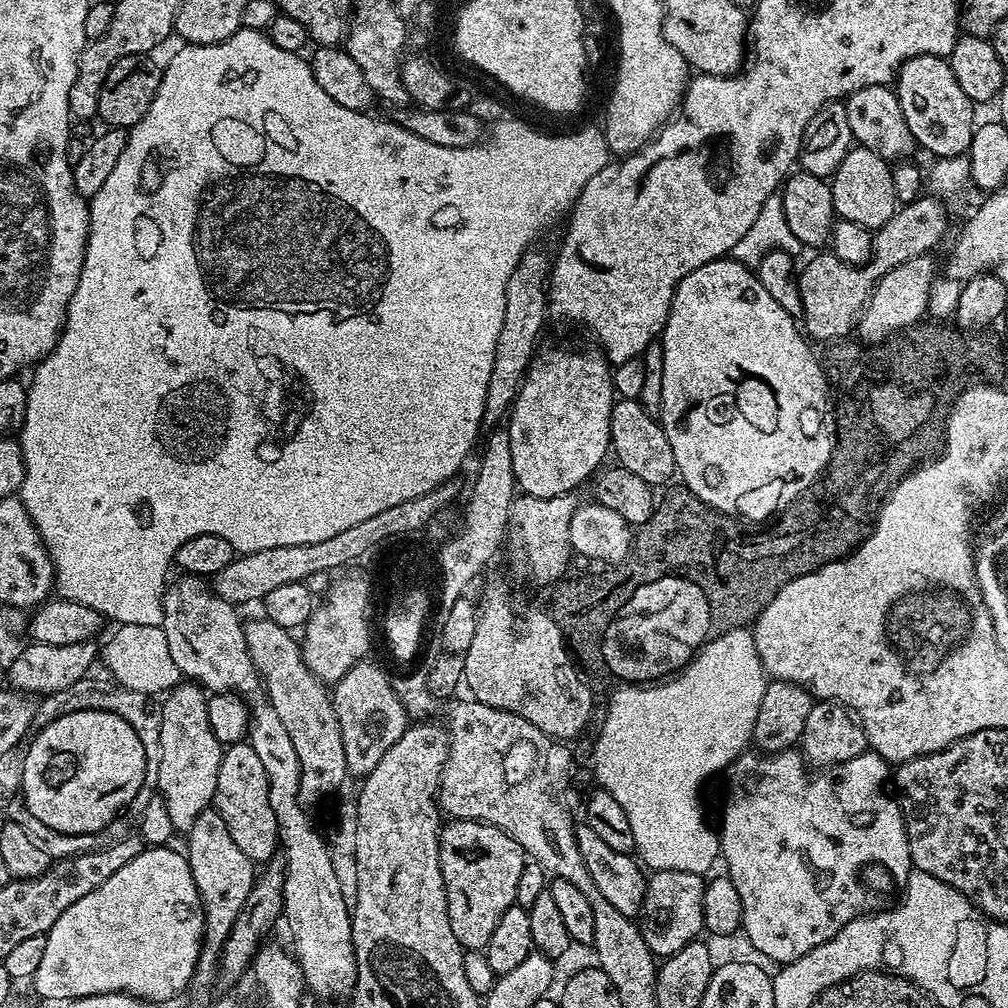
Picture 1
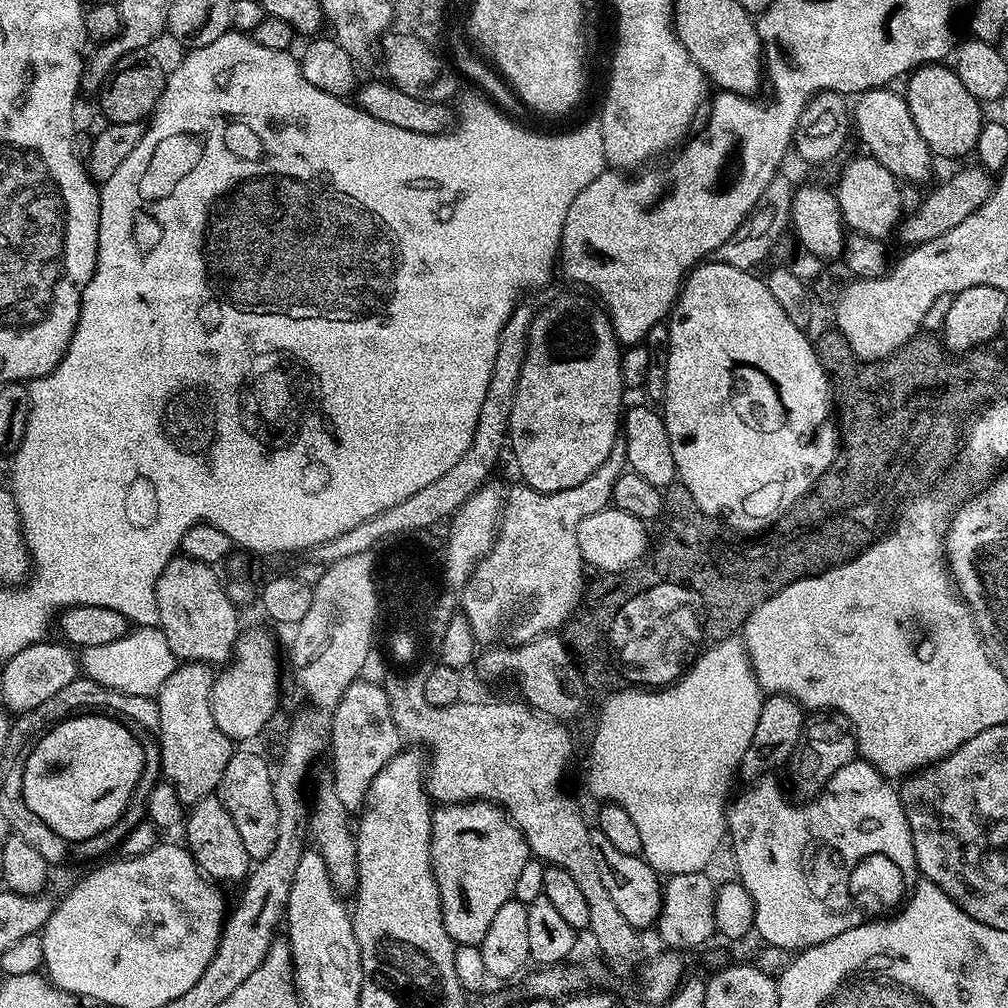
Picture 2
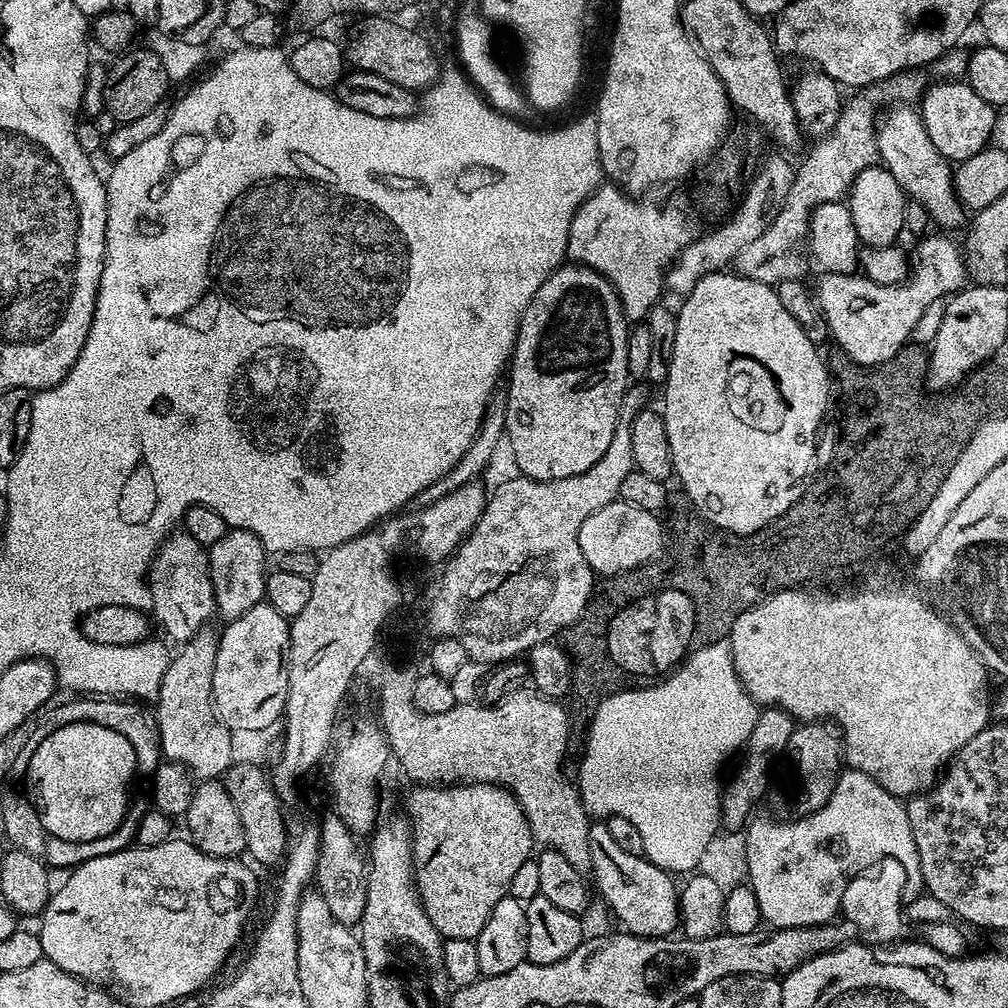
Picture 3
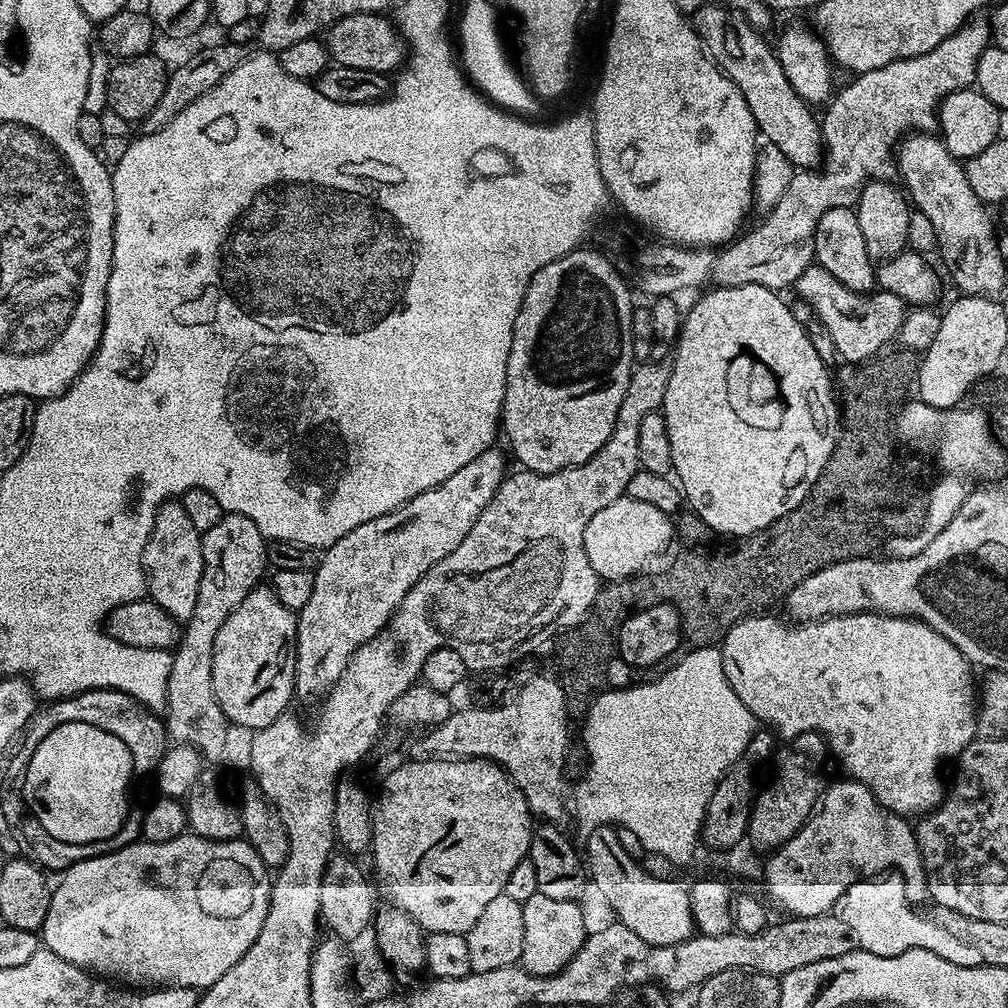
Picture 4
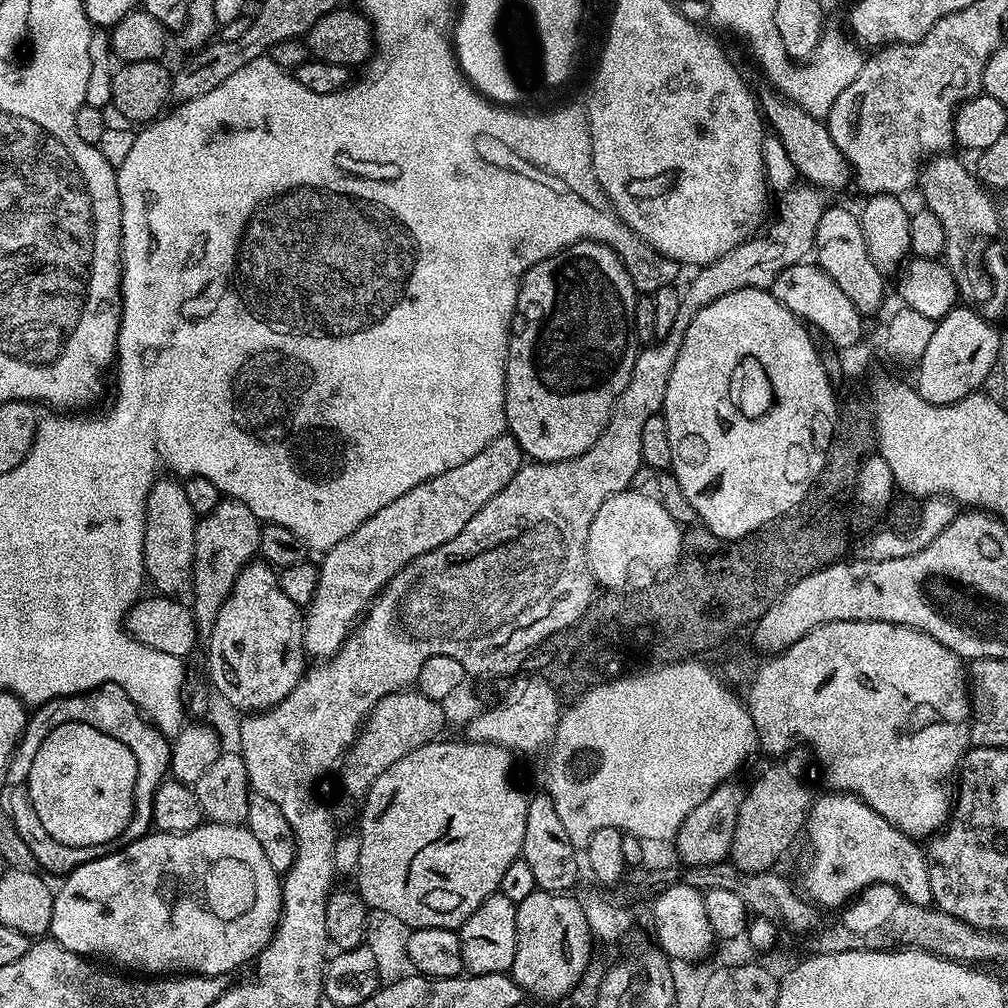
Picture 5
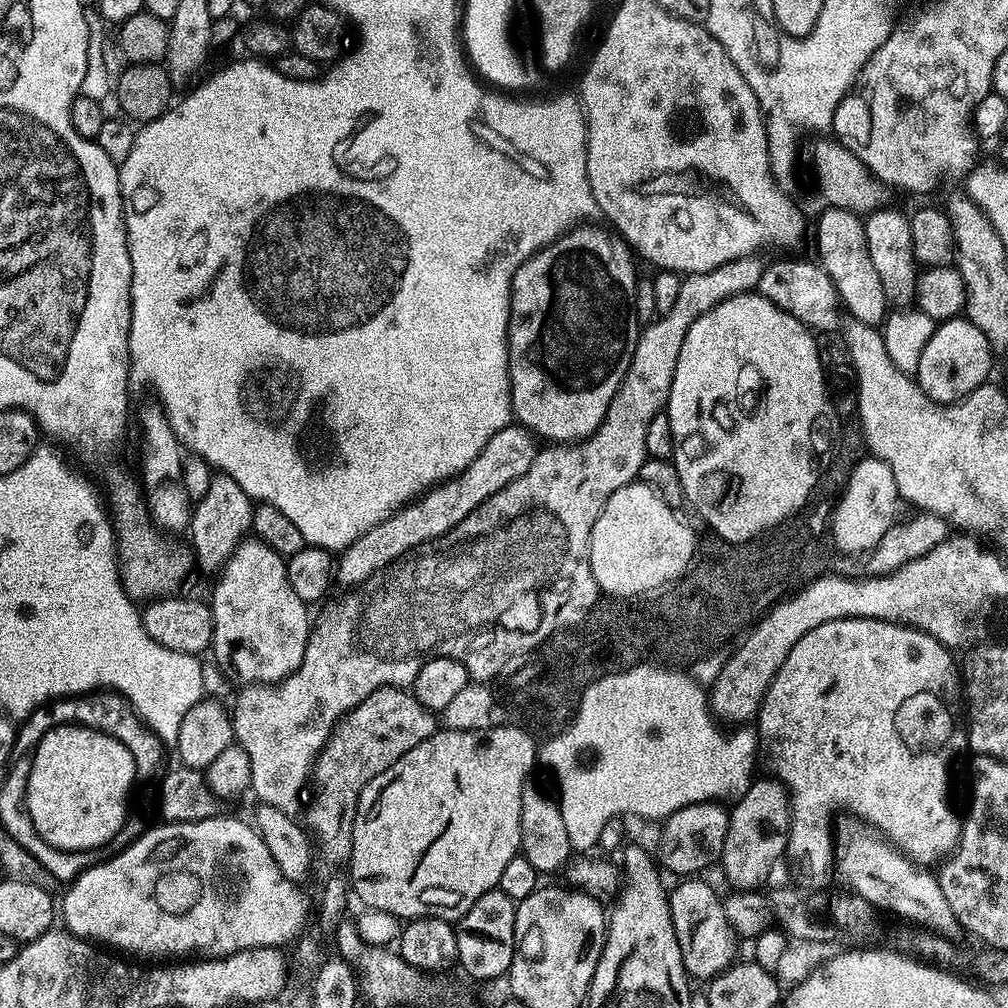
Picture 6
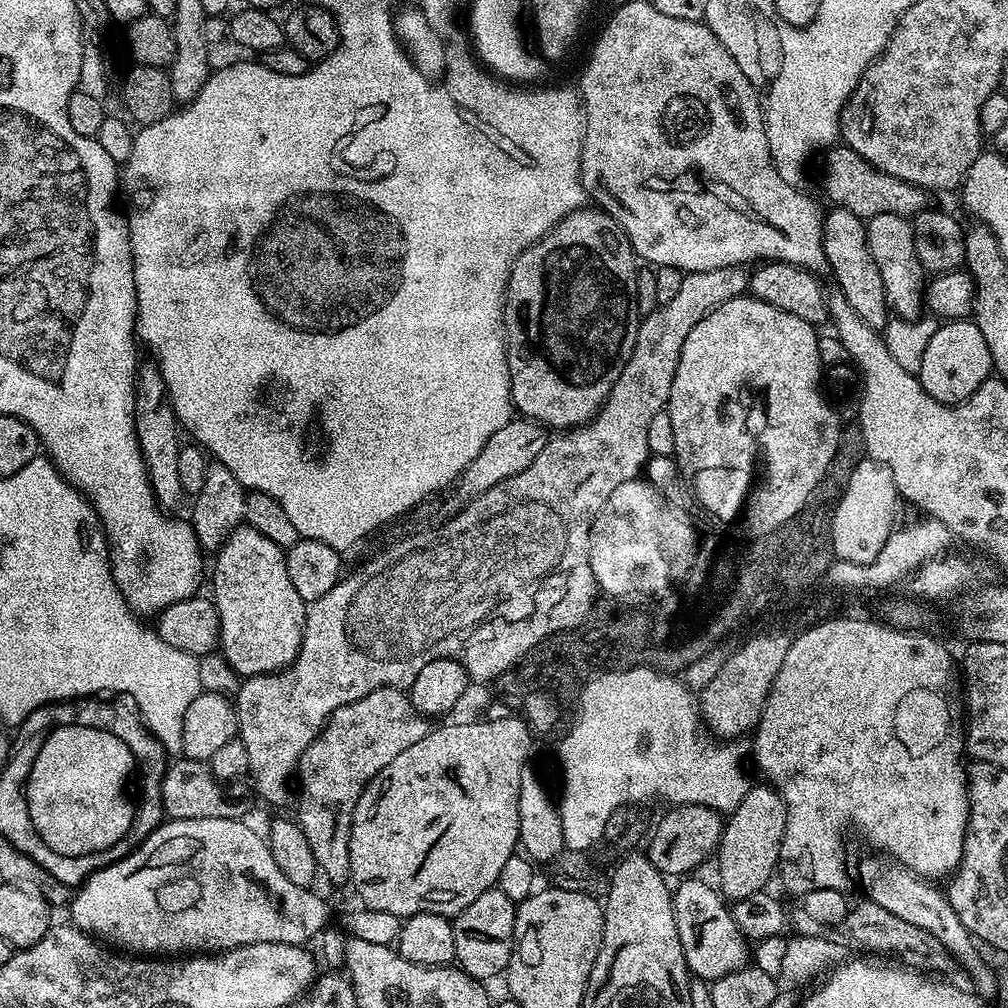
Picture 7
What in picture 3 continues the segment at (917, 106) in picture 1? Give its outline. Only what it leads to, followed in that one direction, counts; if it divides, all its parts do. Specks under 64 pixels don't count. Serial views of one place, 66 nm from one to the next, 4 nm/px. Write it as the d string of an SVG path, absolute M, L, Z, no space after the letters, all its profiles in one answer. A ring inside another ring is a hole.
M948 78L925 87L924 95L918 101L918 111L926 126L926 134L930 134L930 142L950 162L961 162L973 158L984 148L989 147L992 131L996 128L997 109L991 104L982 102L978 94L967 82L956 78Z

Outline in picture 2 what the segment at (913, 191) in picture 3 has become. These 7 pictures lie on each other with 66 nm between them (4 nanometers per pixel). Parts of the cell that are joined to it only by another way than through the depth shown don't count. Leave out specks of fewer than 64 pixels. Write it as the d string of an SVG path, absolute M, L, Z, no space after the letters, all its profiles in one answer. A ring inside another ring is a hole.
M891 87L872 88L869 92L859 93L854 100L854 132L860 135L860 140L864 143L863 151L867 155L874 157L886 170L890 170L897 178L904 182L920 182L932 172L934 157L932 151L926 146L926 138L918 134L918 126L914 126L914 118L910 118L910 106L903 95L891 92Z

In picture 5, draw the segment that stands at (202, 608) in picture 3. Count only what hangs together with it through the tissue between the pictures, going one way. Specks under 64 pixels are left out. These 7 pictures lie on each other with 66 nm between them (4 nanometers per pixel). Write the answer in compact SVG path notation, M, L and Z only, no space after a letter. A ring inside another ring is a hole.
M157 479L148 491L144 519L144 570L157 593L176 598L181 595L179 592L187 593L192 583L198 517L186 498L183 483L179 479L171 479Z

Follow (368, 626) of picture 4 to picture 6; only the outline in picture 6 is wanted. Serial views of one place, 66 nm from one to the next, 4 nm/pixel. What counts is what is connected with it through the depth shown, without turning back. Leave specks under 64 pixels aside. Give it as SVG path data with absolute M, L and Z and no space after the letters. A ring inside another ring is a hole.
M515 422L498 430L498 434L494 434L494 438L490 438L490 442L482 446L478 458L474 458L474 462L470 462L470 466L466 466L466 470L459 476L441 480L419 498L398 509L390 518L366 530L366 534L362 534L362 538L355 540L349 548L343 549L334 568L335 583L363 585L364 581L378 572L383 572L389 564L395 564L412 549L419 548L421 544L429 544L439 536L445 536L483 500L498 494L502 486L514 482L514 478L530 470L530 462L534 462L538 451L538 444L535 442L537 443L533 433Z

